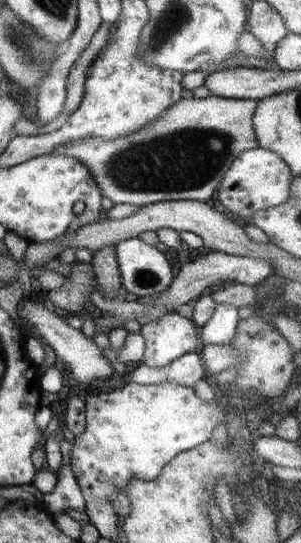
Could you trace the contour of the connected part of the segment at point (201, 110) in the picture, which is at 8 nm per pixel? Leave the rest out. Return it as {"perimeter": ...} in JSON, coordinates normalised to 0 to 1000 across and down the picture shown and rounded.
{"perimeter":[[[724,177],[681,180],[598,180],[532,208],[512,223],[472,230],[432,249],[346,260],[332,252],[286,252],[266,260],[219,260],[213,267],[179,271],[166,282],[226,285],[292,309],[306,320],[332,359],[382,374],[425,374],[465,383],[485,376],[645,368],[698,372],[711,348],[731,337],[751,313],[797,278],[844,274],[854,260],[837,239],[837,208],[857,184],[744,182]]]}

